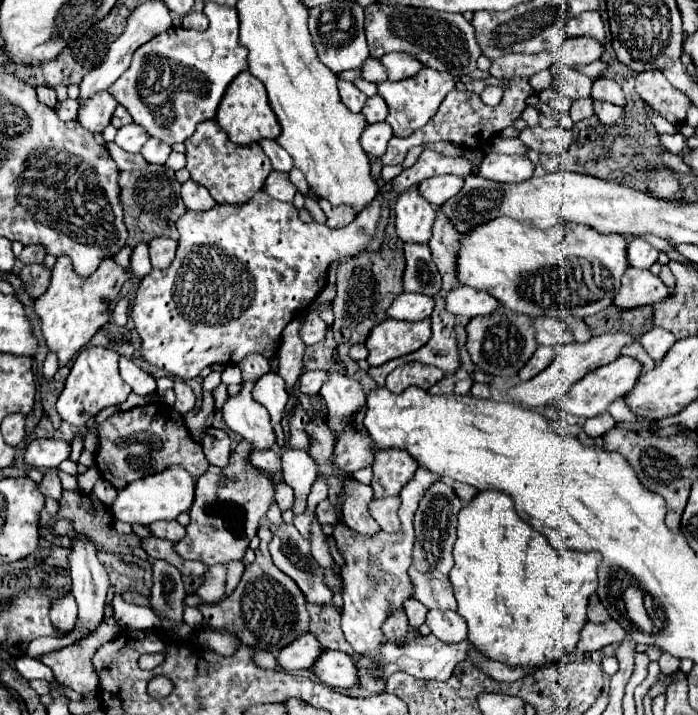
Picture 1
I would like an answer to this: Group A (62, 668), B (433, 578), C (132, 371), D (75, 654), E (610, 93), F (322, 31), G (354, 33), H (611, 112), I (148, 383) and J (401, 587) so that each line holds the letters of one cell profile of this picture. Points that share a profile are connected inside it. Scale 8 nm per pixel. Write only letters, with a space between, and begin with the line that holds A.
A D
B
C I
E
F G
H
J

